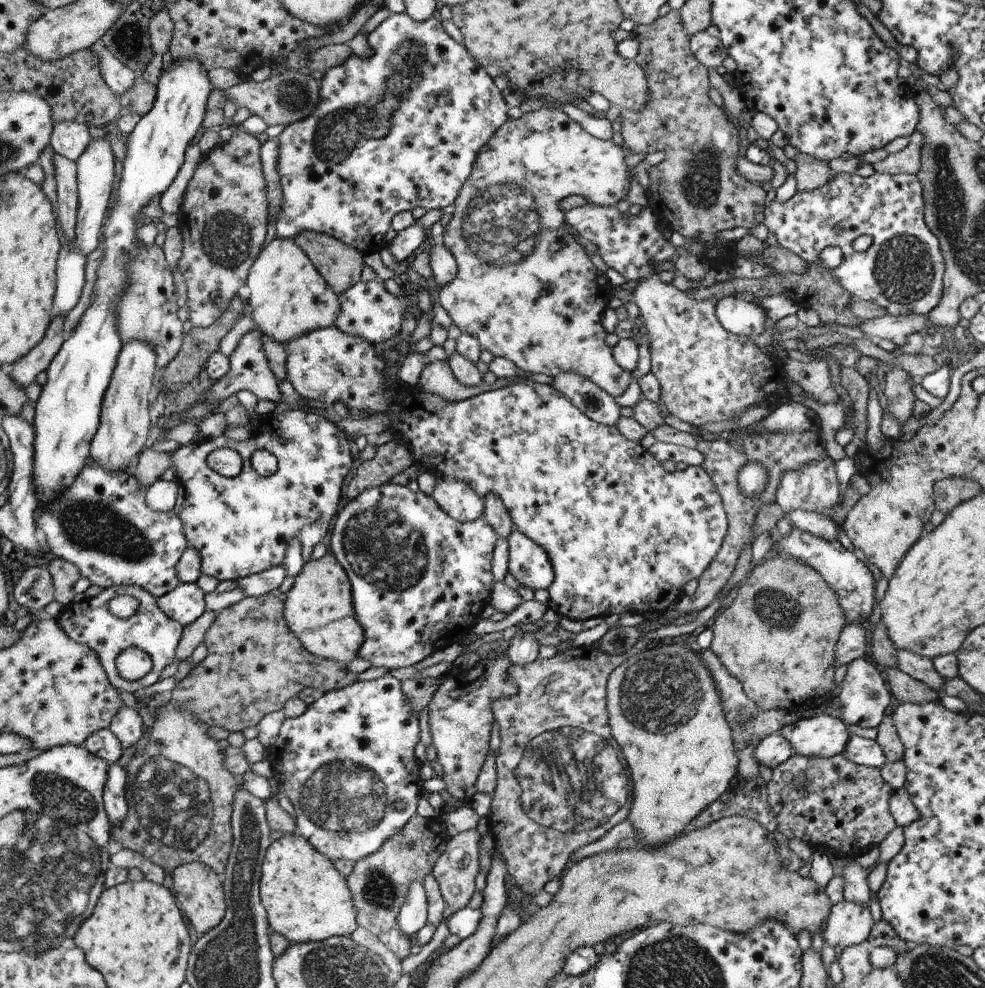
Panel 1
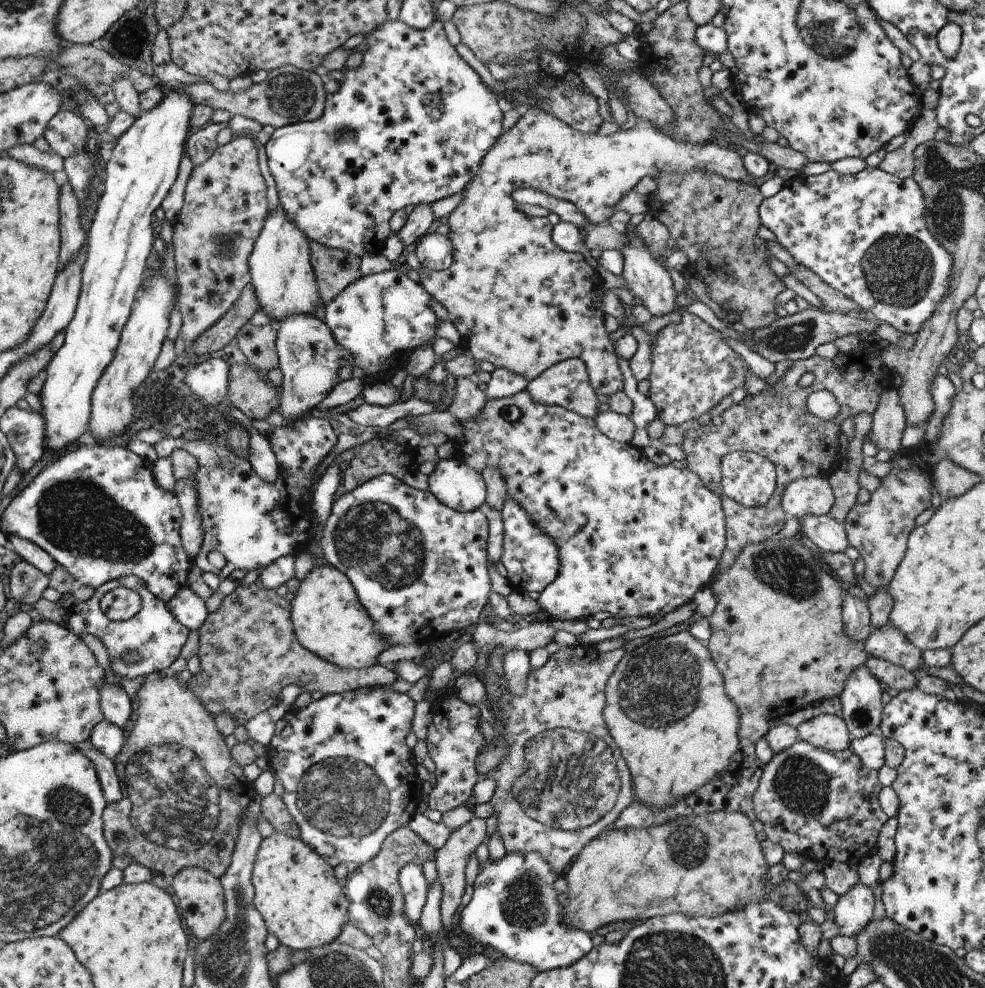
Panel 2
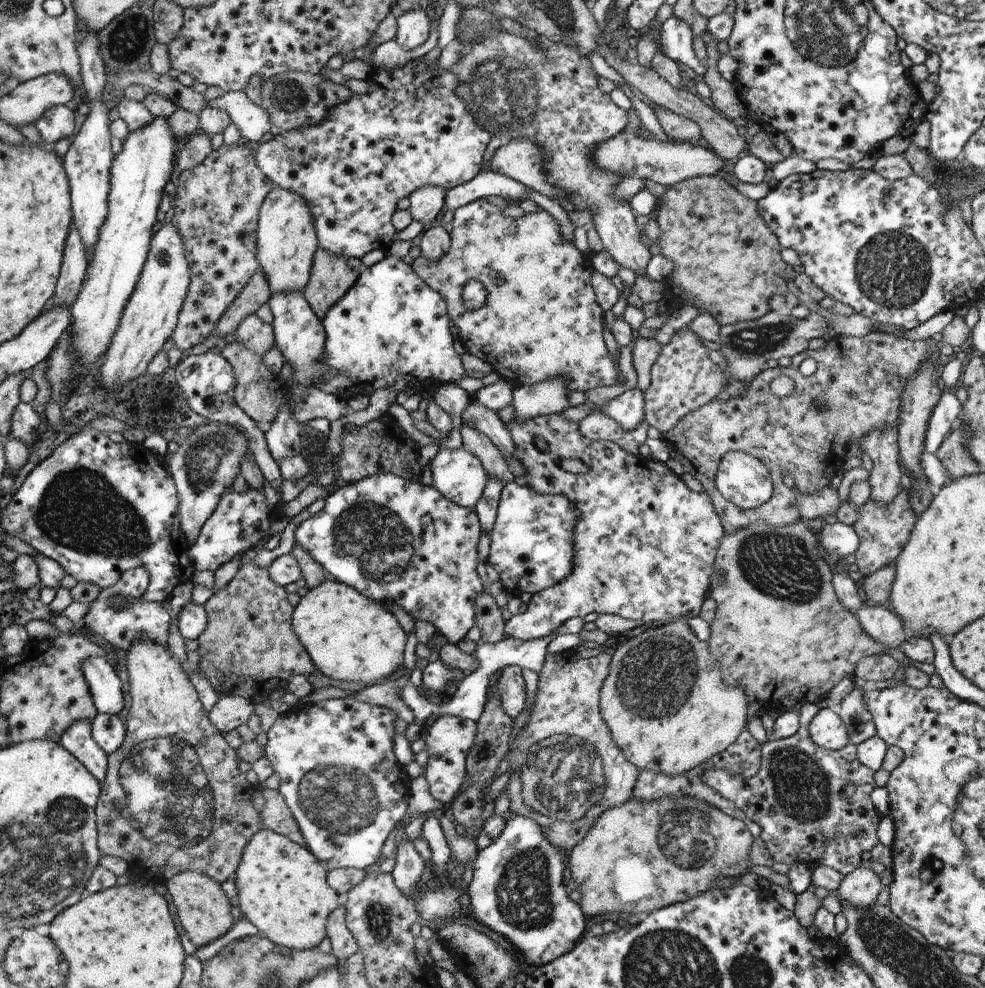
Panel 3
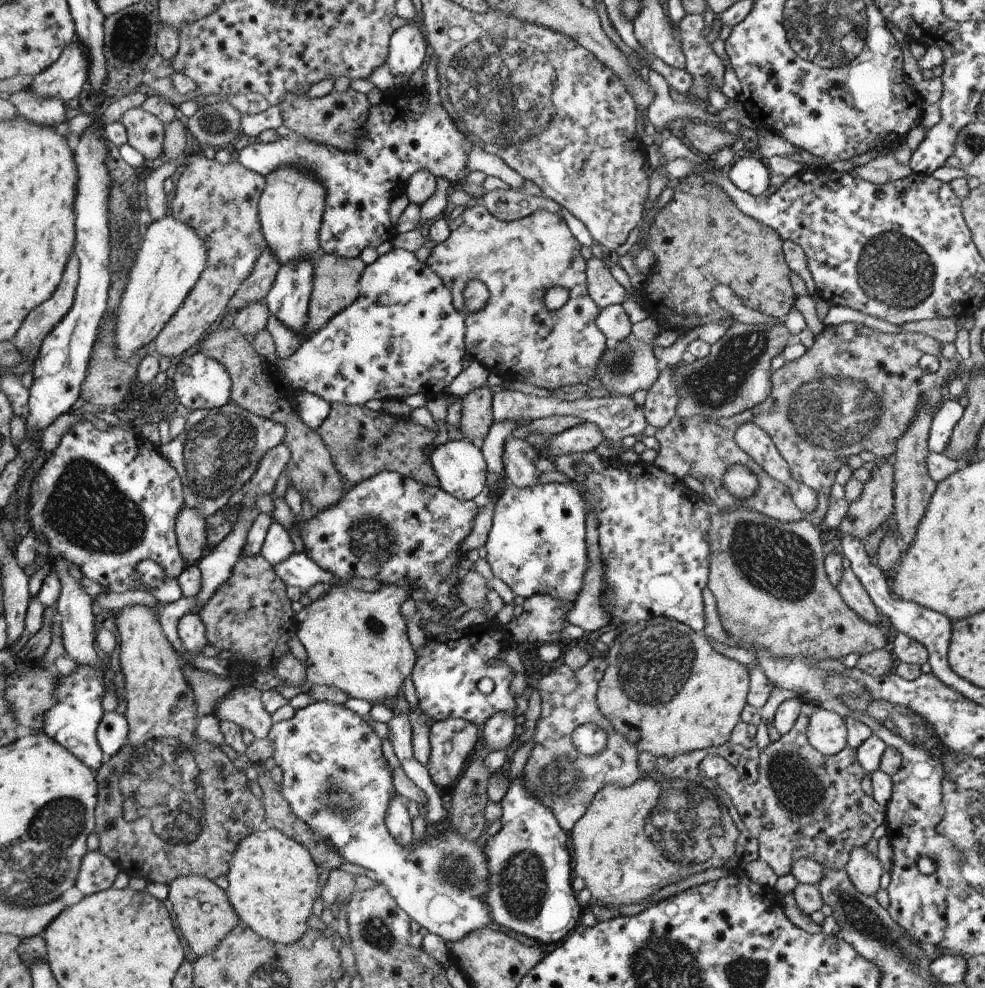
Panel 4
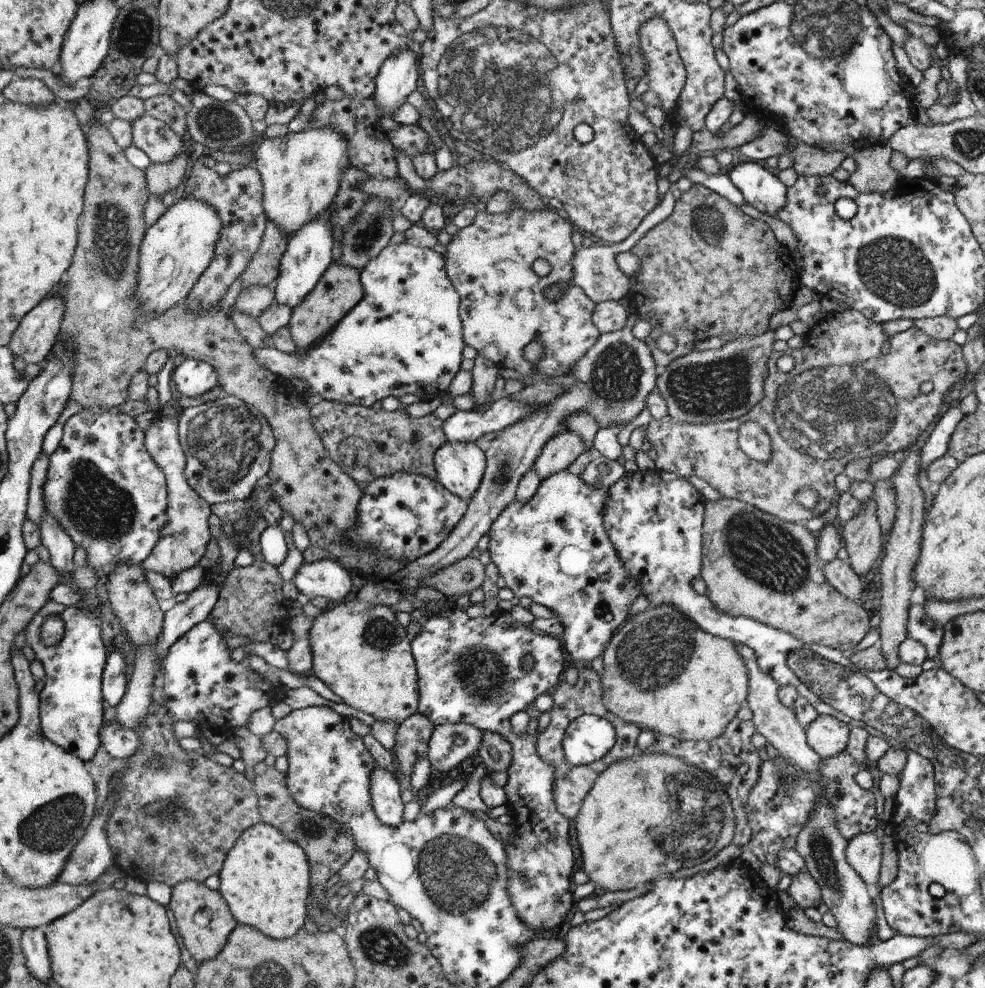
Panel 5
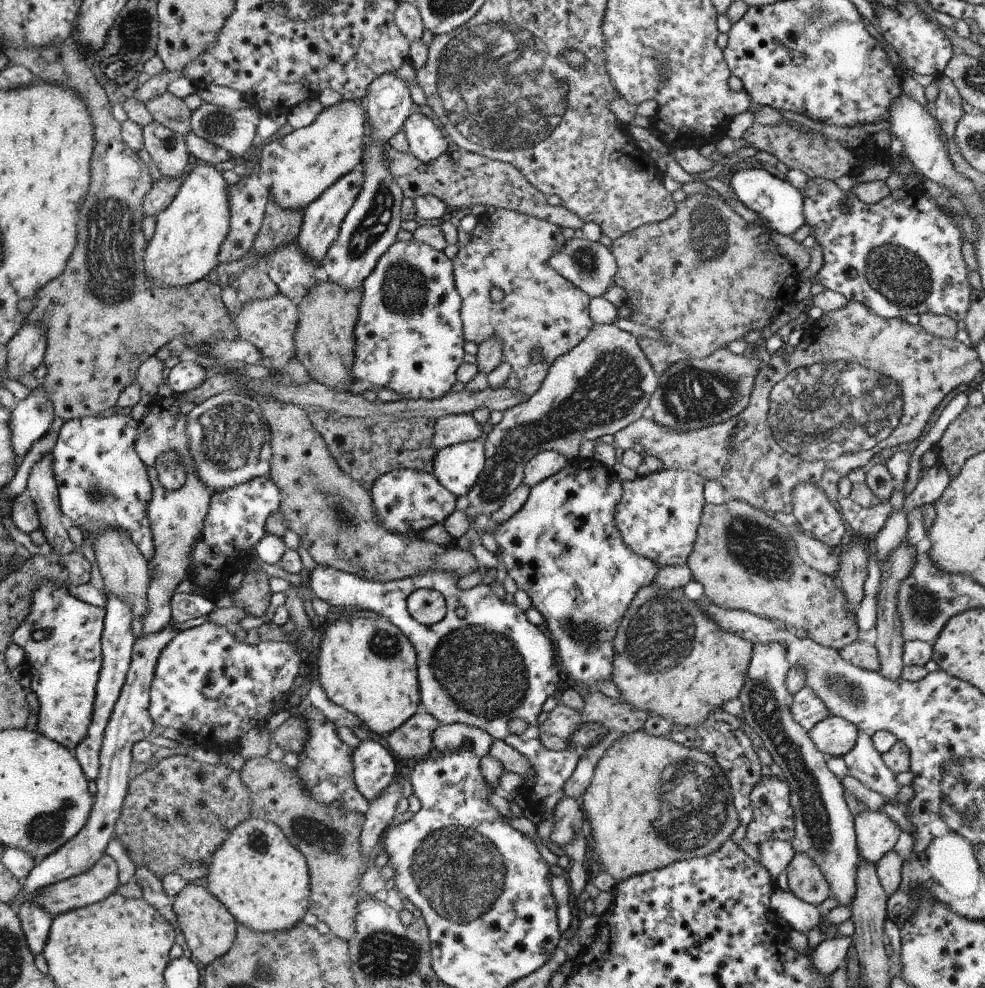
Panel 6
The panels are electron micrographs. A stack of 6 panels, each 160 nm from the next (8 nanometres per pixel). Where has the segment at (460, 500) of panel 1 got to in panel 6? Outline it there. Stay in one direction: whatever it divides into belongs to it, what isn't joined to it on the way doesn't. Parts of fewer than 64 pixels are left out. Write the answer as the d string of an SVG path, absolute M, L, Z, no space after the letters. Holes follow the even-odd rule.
M476 439L441 448L432 474L456 497L468 494L486 466L484 447L484 440Z

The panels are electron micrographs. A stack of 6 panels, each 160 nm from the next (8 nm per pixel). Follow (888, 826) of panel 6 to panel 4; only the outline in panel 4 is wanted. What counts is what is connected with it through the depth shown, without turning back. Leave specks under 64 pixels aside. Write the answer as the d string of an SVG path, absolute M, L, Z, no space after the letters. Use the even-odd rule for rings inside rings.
M866 847L855 848L850 853L845 866L853 887L861 895L874 896L880 888L880 877L883 874L881 862L875 858Z

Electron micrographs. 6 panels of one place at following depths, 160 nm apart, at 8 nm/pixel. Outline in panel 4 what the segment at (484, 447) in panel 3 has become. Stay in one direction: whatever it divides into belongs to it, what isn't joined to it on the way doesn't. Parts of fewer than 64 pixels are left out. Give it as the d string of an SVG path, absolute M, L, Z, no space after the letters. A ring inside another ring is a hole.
M486 384L461 397L459 429L468 441L485 440L494 426L492 417L492 392Z

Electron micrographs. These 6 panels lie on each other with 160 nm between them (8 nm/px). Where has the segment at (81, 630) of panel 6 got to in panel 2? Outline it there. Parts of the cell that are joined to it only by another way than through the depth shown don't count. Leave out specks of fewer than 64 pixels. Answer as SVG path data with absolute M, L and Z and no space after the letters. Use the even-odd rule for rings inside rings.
M90 742L80 744L79 749L94 763L107 804L118 803L122 799L122 788L116 776L115 762L108 760L99 750L92 747Z

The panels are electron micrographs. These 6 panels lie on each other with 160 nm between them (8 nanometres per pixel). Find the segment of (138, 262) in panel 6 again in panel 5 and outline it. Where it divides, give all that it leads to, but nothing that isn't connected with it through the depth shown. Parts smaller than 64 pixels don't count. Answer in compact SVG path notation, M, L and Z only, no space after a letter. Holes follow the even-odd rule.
M96 118L91 122L91 127L87 130L88 131L88 146L91 148L91 182L88 183L87 186L87 194L86 194L86 204L88 204L88 208L86 208L85 204L85 211L84 211L84 220L83 223L80 224L80 236L79 236L79 248L76 251L75 257L76 260L72 263L71 270L68 271L68 278L61 282L61 288L57 289L56 293L53 295L58 295L64 302L65 302L65 313L63 316L63 321L61 324L60 333L57 336L55 346L52 348L52 351L59 349L62 345L68 345L69 347L74 347L77 350L77 356L75 357L75 376L73 377L73 390L71 400L76 400L79 402L84 409L92 409L96 411L105 411L105 410L117 410L120 404L124 404L129 398L129 386L132 380L132 377L139 371L145 368L145 364L147 362L147 358L152 354L152 352L166 349L169 350L176 350L184 354L184 356L192 357L196 360L201 360L211 364L214 368L216 368L217 372L220 376L220 384L219 386L225 390L225 394L232 395L240 400L247 401L248 404L255 406L256 408L260 409L260 412L263 413L265 417L267 417L268 422L270 422L271 427L273 428L273 432L275 433L276 440L278 440L278 444L272 452L272 467L267 472L265 480L268 482L268 486L271 488L274 494L274 498L279 502L281 509L283 512L290 513L293 516L295 522L302 522L309 539L311 540L311 544L314 546L320 546L320 548L324 548L324 550L328 550L332 556L336 556L344 567L356 568L360 572L364 578L368 580L377 580L377 581L384 581L388 580L388 578L394 578L395 574L400 570L403 569L408 561L400 561L399 559L390 559L389 557L382 557L381 555L376 555L371 551L362 551L361 549L356 549L355 547L351 546L351 543L344 538L344 532L346 532L350 527L355 525L356 519L358 519L358 506L359 500L362 498L364 494L364 488L360 488L360 484L356 484L356 480L354 480L351 476L348 476L347 473L340 468L339 464L335 463L335 460L332 458L330 453L327 451L327 447L323 444L323 439L315 429L314 421L312 421L311 411L304 399L302 399L298 392L290 392L290 388L285 388L284 381L279 375L275 375L274 373L267 374L266 369L262 366L254 356L253 348L248 344L248 341L239 333L239 330L236 328L234 321L230 318L228 314L225 314L219 308L211 308L204 313L192 313L185 302L180 302L176 304L176 306L169 309L164 315L154 315L154 316L146 316L144 315L139 306L139 300L135 297L135 286L136 286L136 272L138 270L138 246L141 246L140 242L143 242L142 238L146 238L146 224L144 224L144 204L146 204L146 200L149 199L149 192L146 192L146 178L144 178L144 172L142 170L138 170L138 168L134 168L128 160L126 160L126 156L124 156L124 152L122 152L122 148L120 148L119 144L116 144L114 137L111 135L109 130L107 129L107 124L100 123ZM466 557L438 570L433 577L422 581L422 585L437 589L448 599L457 599L463 594L472 594L481 587L485 578L485 567L479 559Z

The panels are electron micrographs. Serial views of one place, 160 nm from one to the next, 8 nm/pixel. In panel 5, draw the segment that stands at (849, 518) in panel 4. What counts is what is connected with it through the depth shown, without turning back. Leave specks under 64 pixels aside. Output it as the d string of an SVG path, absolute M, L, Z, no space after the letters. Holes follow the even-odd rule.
M874 496L865 503L861 503L861 506L860 510L848 522L841 524L840 527L842 544L844 544L849 554L847 562L858 576L864 576L874 563L878 564L880 562L878 556L880 556L883 547L883 532L877 517L877 502L874 500Z

